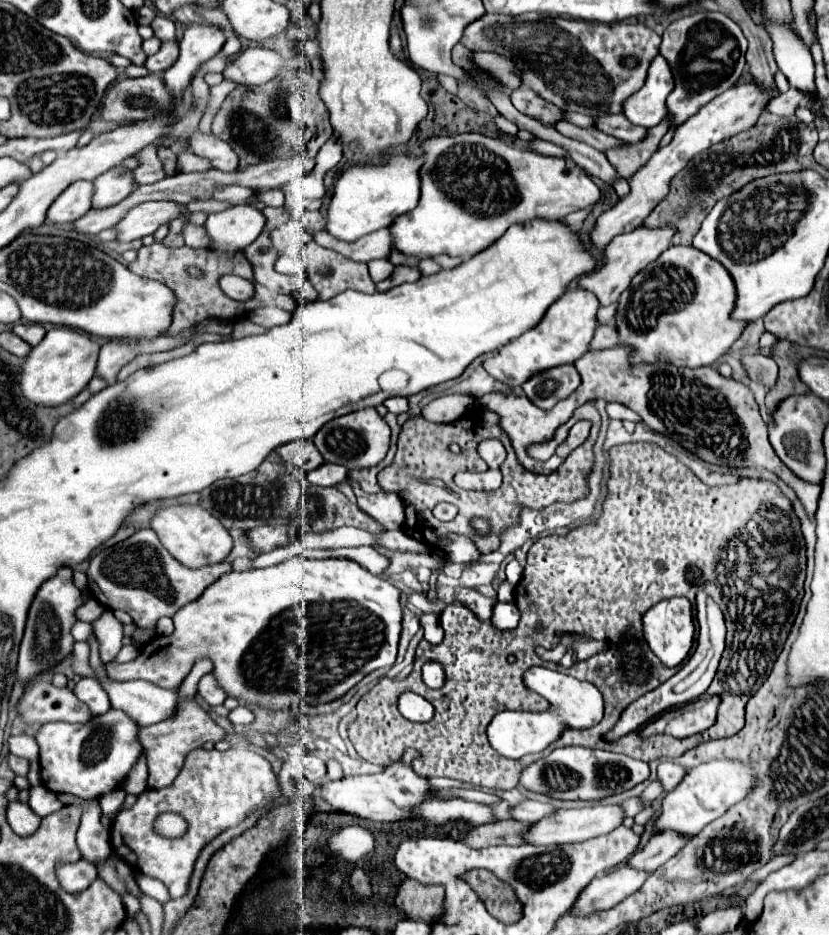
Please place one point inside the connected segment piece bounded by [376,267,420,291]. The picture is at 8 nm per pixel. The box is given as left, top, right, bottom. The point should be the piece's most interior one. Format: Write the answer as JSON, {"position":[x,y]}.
{"position":[403,274]}

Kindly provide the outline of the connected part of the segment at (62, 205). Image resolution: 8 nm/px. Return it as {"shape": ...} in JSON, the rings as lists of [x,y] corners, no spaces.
{"shape":[[[76,181],[68,189],[56,197],[52,207],[46,213],[46,221],[50,223],[72,223],[80,219],[84,213],[90,211],[90,197],[92,197],[92,183],[90,181]]]}

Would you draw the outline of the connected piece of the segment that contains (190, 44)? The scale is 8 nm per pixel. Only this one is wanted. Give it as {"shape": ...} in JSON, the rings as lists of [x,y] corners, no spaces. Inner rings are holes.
{"shape":[[[190,23],[186,27],[184,37],[178,43],[180,57],[178,57],[176,65],[172,65],[172,69],[164,71],[164,75],[162,75],[174,97],[178,97],[190,85],[192,73],[196,73],[196,69],[204,61],[208,61],[210,57],[220,53],[224,41],[226,41],[226,35],[218,25]]]}

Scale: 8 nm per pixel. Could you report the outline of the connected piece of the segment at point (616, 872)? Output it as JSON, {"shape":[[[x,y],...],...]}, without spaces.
{"shape":[[[620,865],[608,871],[608,875],[592,879],[590,885],[580,891],[570,913],[586,917],[602,909],[612,909],[622,899],[632,895],[636,889],[640,889],[640,885],[646,881],[648,875],[650,873],[632,869],[628,865]]]}

